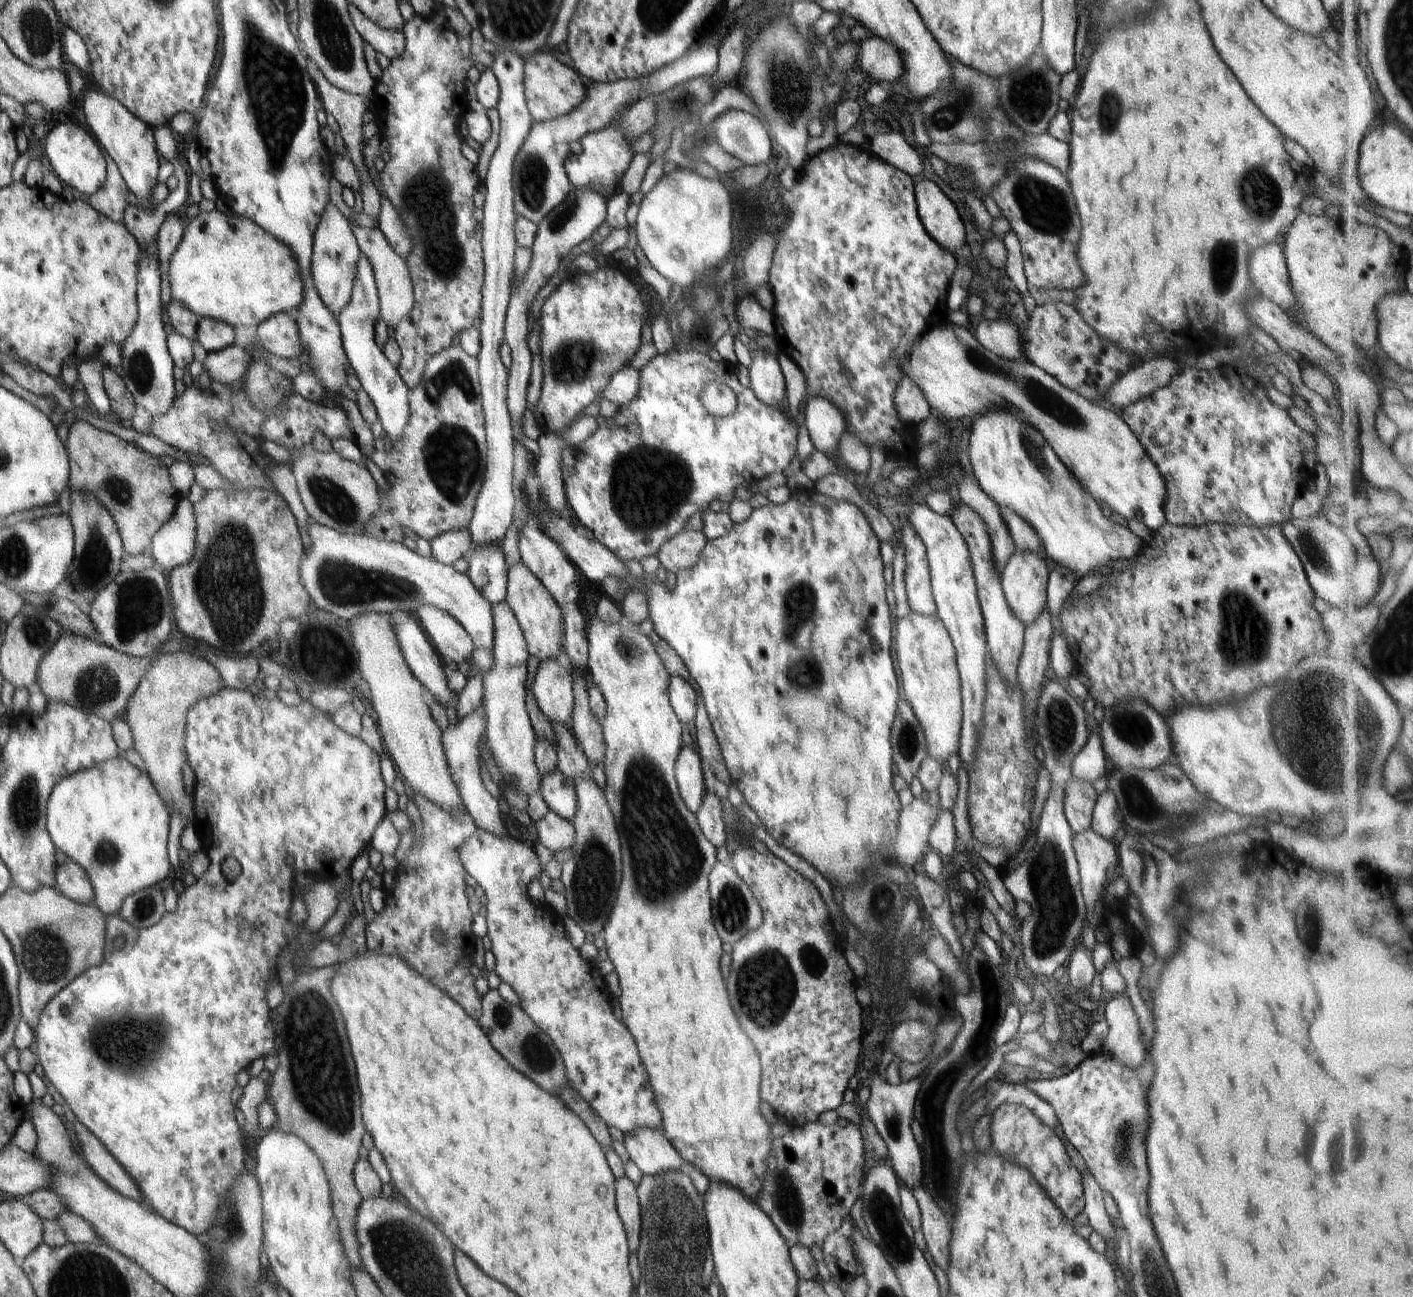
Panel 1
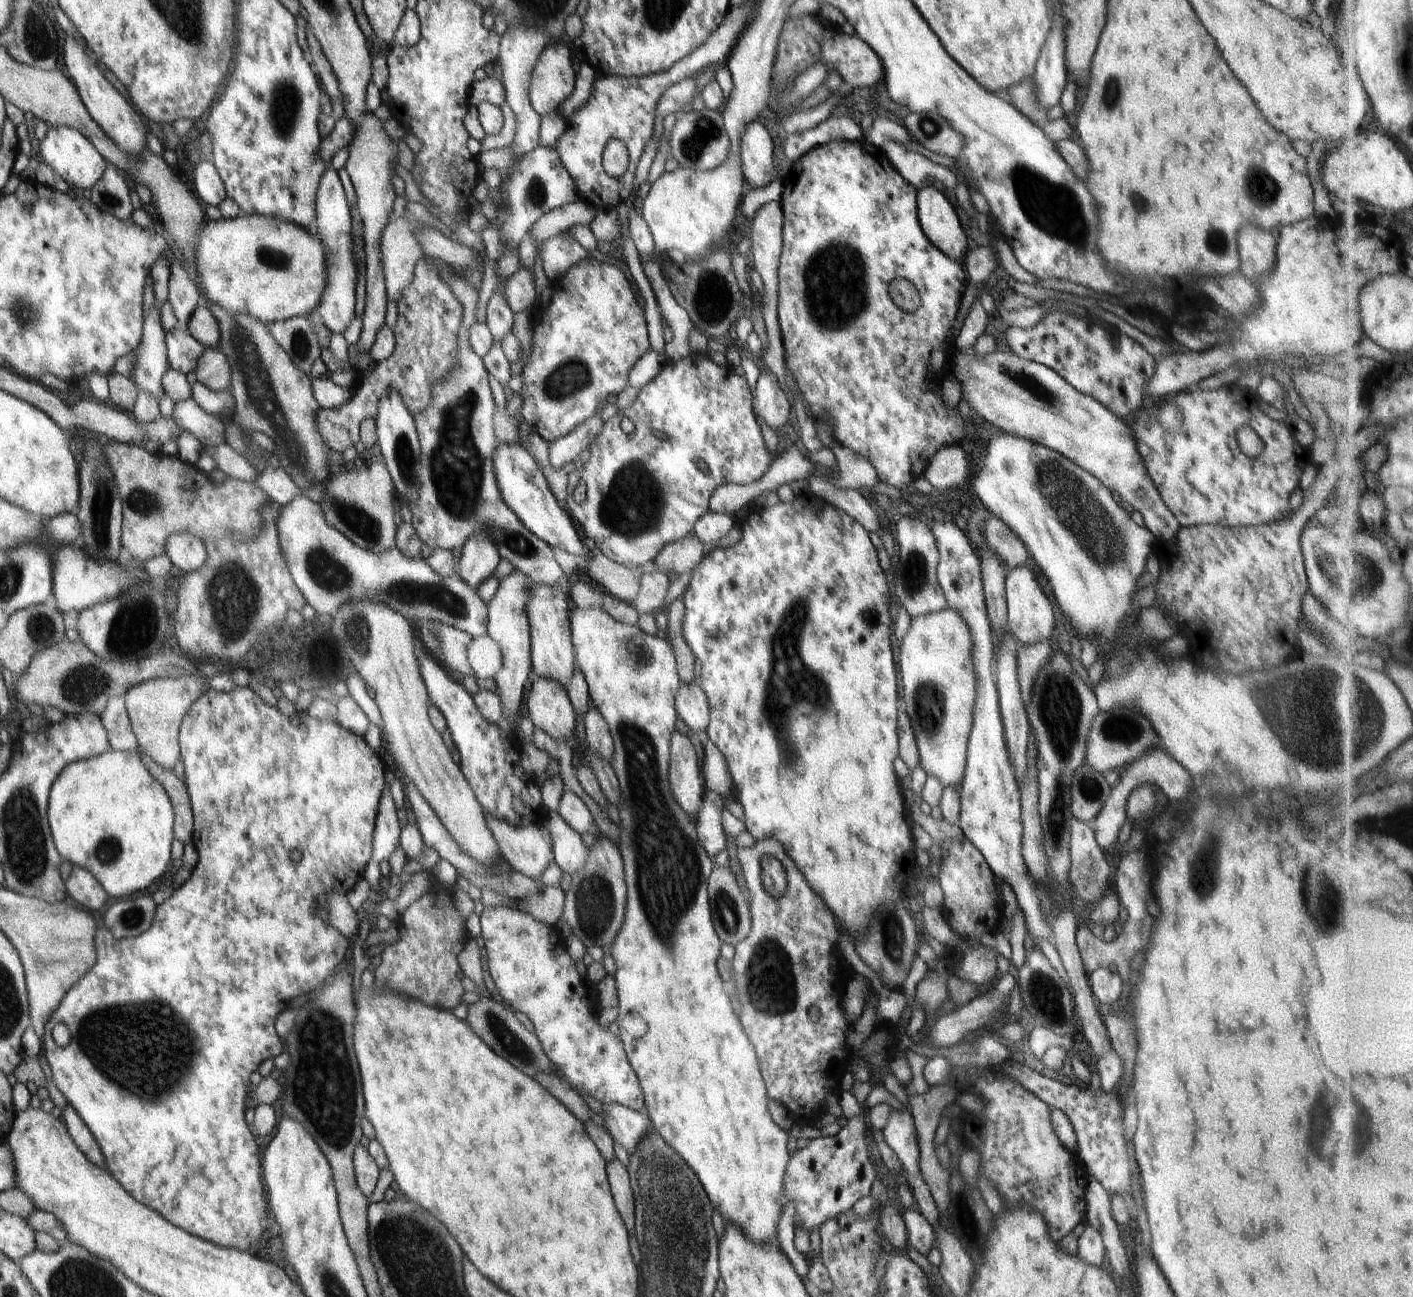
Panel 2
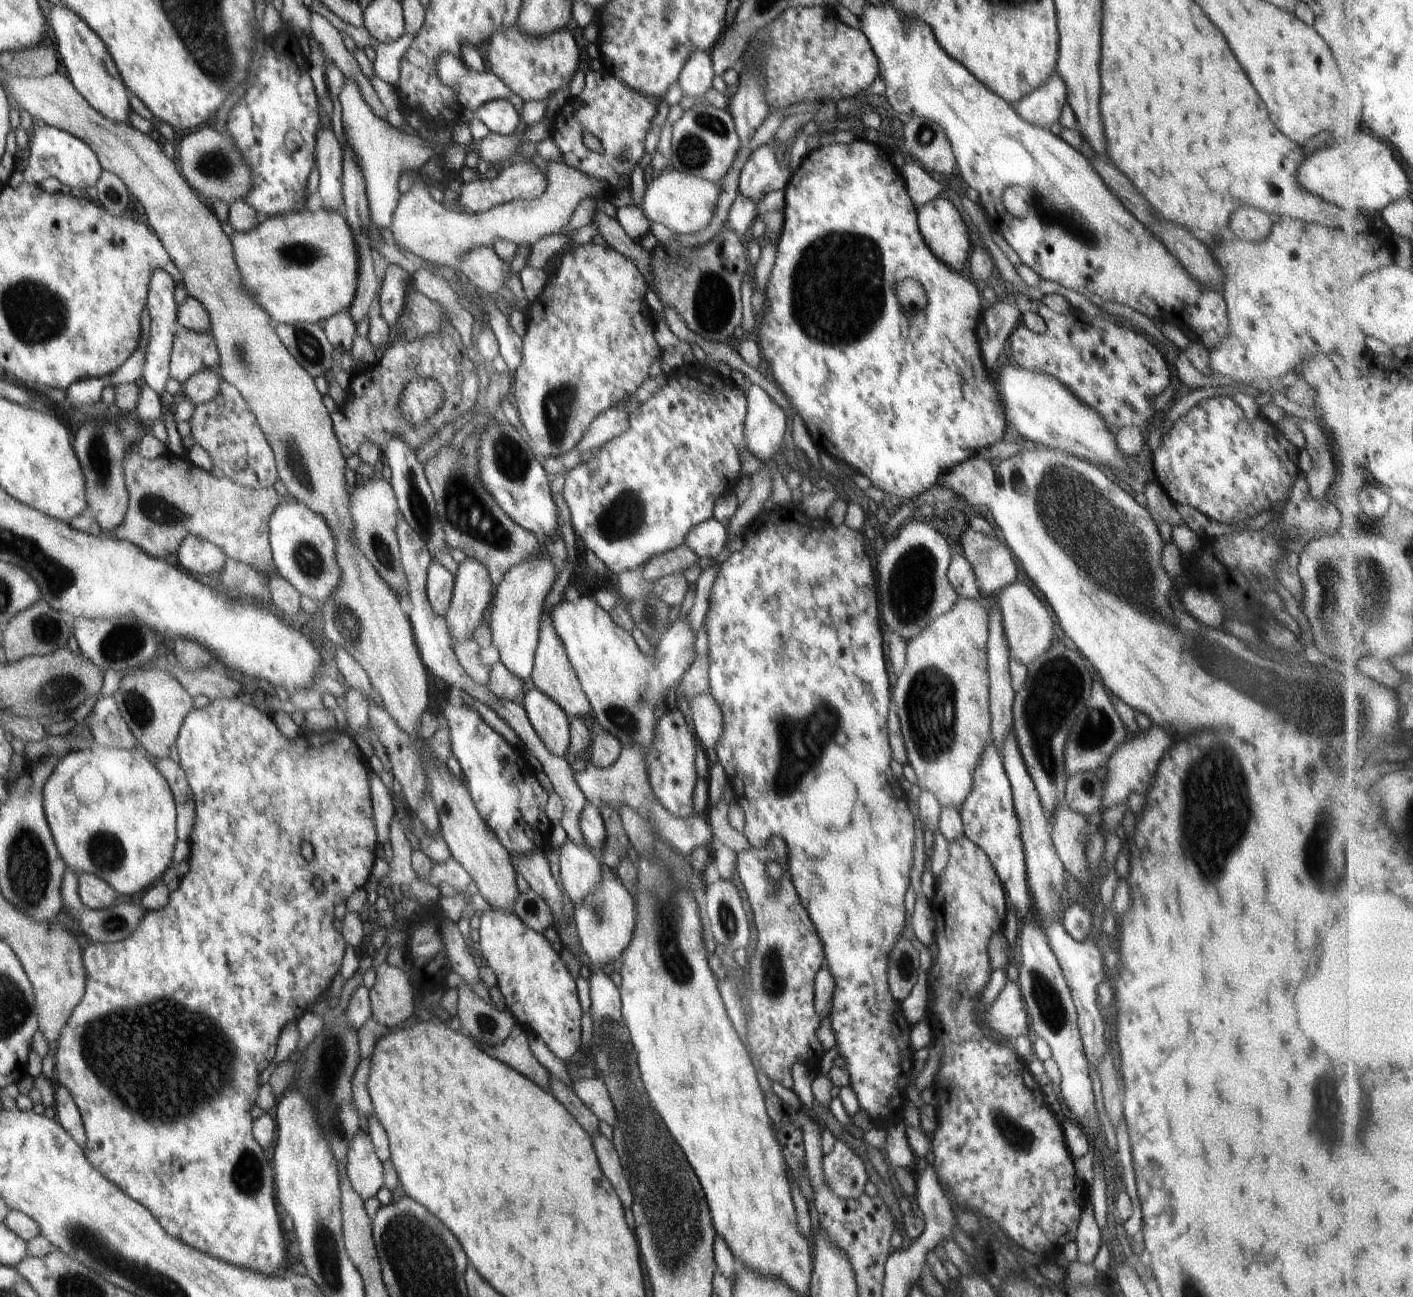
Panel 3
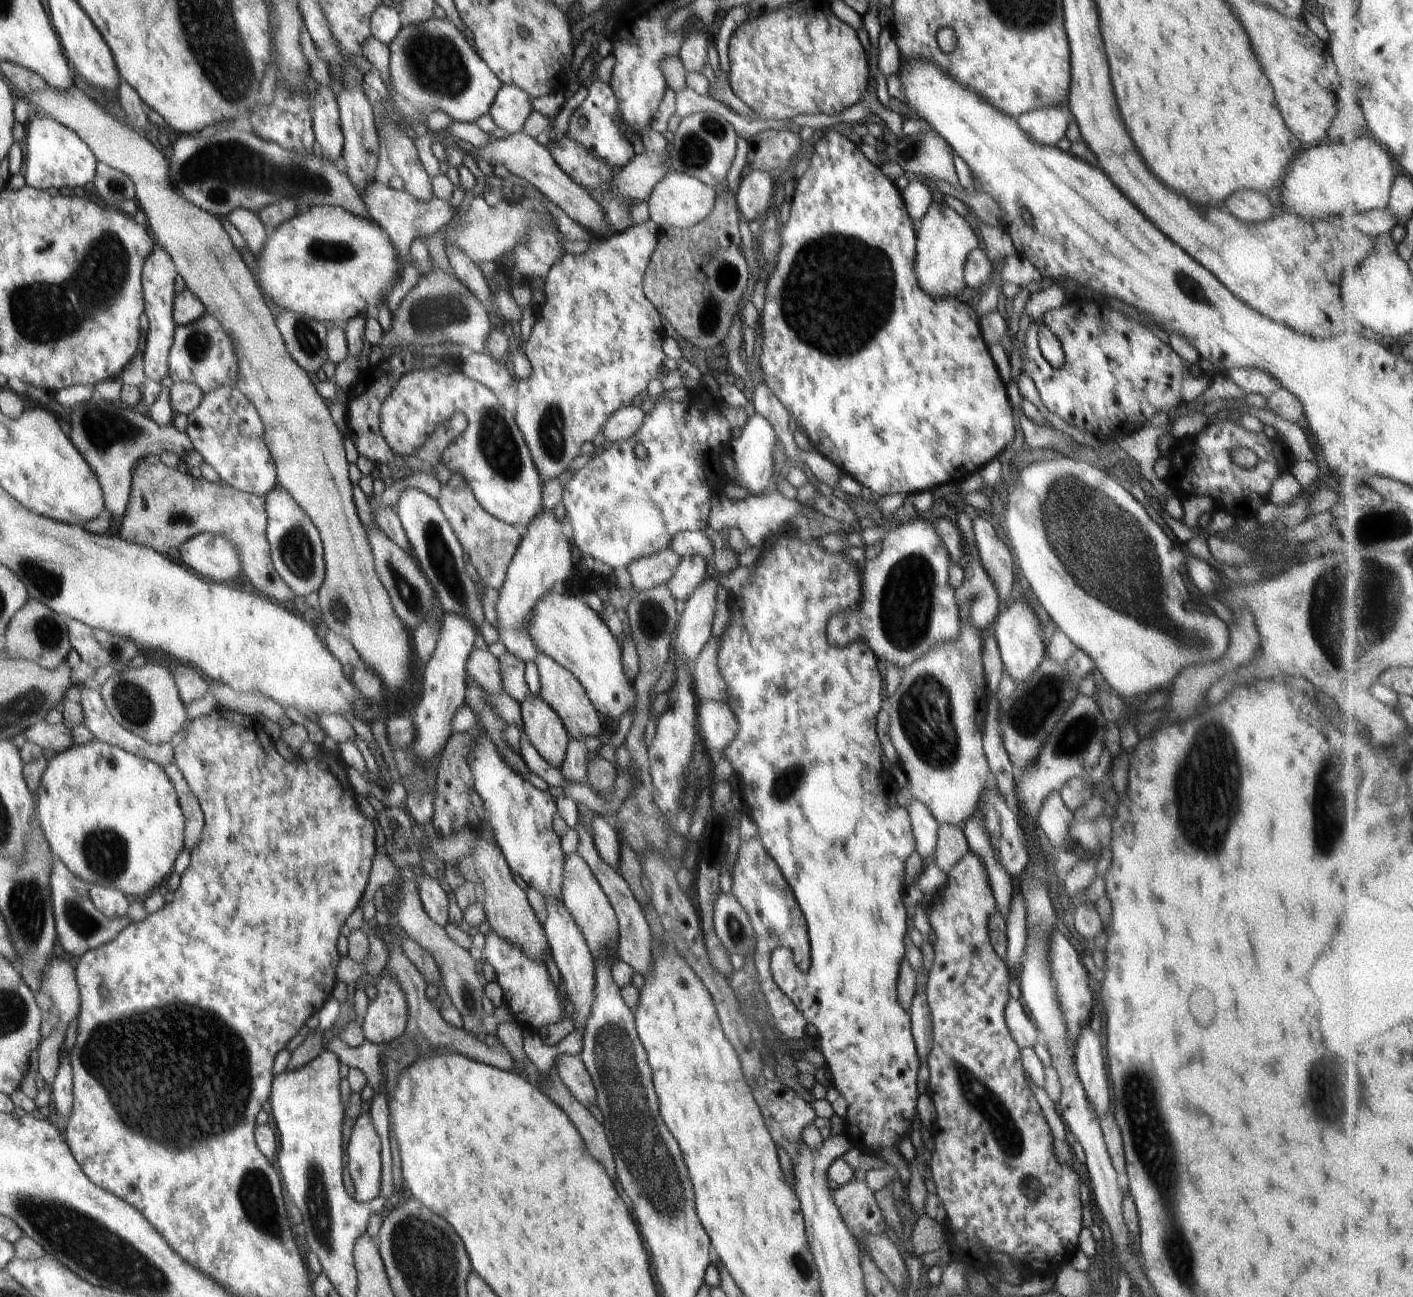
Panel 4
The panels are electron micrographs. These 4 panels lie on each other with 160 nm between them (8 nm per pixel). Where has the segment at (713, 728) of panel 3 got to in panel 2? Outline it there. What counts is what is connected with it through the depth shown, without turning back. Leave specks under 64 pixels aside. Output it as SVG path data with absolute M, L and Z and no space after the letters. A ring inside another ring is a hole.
M682 684L675 696L677 716L694 731L707 730L710 707L706 693L698 685Z

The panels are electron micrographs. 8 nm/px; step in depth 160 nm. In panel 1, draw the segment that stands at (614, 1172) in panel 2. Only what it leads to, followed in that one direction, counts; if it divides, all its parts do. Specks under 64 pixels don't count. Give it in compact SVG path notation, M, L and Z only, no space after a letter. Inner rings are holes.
M626 1175L615 1179L615 1205L627 1232L629 1250L632 1254L636 1254L643 1219L642 1208L635 1184Z

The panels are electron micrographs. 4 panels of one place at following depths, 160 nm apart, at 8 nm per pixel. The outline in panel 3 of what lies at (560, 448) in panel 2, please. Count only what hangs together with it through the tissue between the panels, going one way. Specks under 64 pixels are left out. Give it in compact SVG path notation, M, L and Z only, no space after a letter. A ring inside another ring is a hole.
M623 405L607 408L590 423L577 444L577 450L582 455L587 450L601 448L603 444L625 433L629 428L629 413Z

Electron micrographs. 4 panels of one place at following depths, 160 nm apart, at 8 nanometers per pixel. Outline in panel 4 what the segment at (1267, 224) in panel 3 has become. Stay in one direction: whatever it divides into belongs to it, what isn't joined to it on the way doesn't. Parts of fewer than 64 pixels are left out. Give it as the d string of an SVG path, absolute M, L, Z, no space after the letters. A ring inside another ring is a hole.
M1238 189L1222 202L1224 209L1239 221L1255 223L1272 216L1272 203L1264 193L1255 190Z

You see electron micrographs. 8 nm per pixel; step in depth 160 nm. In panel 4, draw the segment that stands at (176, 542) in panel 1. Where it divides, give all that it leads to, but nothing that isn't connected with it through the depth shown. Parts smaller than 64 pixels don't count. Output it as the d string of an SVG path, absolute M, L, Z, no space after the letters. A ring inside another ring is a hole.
M197 534L179 546L177 555L190 570L207 580L226 582L242 572L236 547L224 535Z

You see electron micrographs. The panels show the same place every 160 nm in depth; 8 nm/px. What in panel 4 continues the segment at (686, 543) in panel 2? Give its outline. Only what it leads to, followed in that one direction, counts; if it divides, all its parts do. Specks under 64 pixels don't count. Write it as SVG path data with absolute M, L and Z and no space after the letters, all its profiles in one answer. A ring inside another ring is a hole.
M664 549L630 562L626 570L635 592L667 583L672 578L680 559L678 553Z

